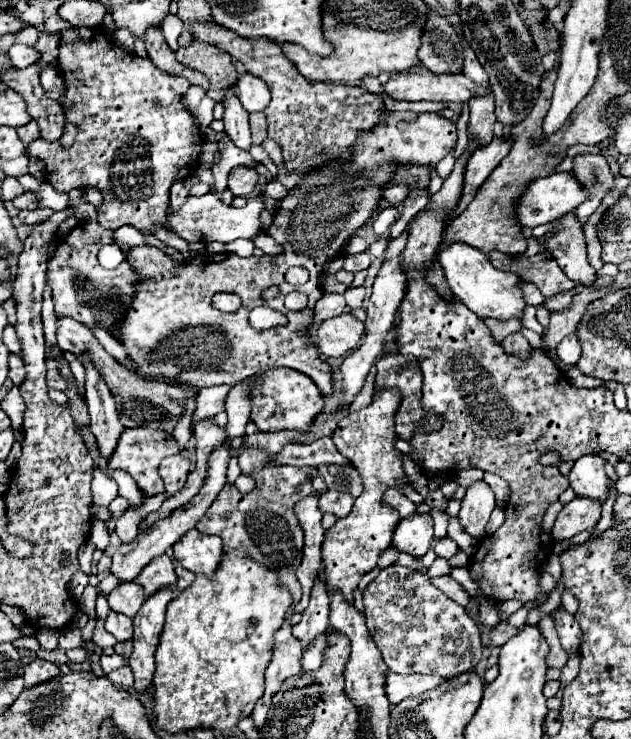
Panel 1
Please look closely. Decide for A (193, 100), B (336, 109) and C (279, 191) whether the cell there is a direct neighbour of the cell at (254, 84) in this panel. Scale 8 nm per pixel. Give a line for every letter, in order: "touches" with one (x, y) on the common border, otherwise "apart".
A: apart
B: touches (266, 85)
C: apart

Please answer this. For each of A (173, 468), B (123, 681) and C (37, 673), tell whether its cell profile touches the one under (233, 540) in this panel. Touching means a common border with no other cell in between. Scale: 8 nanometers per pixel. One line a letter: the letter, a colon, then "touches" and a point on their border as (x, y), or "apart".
A: apart
B: apart
C: apart

